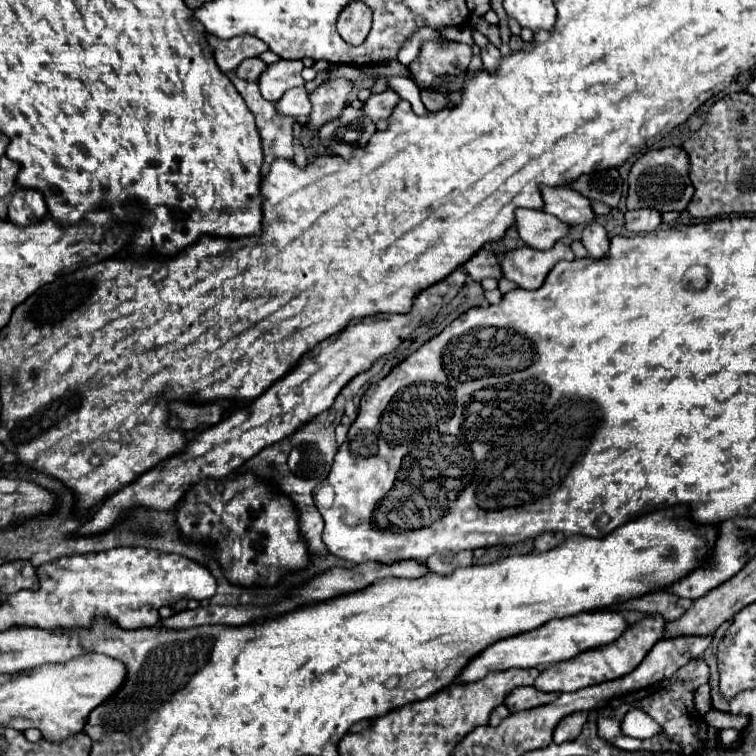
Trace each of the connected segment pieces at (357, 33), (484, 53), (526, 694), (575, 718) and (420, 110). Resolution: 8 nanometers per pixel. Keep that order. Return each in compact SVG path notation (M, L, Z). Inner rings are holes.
M349 4L337 18L337 32L347 44L359 46L371 30L371 14L365 4Z
M487 44L487 46L481 48L481 58L483 58L483 66L487 70L495 70L499 66L501 54L499 54L499 50L493 44Z
M519 686L513 688L513 692L509 692L505 696L505 706L509 708L509 712L519 712L519 710L529 710L529 708L537 708L543 704L553 702L559 696L559 692L539 692L533 686Z
M575 712L575 714L565 716L565 718L557 724L557 728L555 728L555 732L553 732L553 742L561 744L561 742L567 742L567 740L577 738L585 722L587 722L587 712Z
M387 78L387 80L389 80L389 88L393 88L395 92L401 94L401 98L411 102L413 112L417 112L419 116L427 112L427 108L423 106L423 102L419 98L419 88L413 84L413 80L409 80L409 78Z

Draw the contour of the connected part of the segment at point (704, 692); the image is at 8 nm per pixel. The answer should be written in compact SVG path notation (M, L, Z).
M704 684L698 688L698 697L694 697L697 712L704 716L711 710L711 686Z

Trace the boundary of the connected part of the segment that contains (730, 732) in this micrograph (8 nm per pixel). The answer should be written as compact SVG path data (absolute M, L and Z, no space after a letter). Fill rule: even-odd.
M735 728L721 730L721 732L717 734L717 742L719 742L719 746L721 746L721 748L731 750L731 748L739 742L739 730L735 730Z

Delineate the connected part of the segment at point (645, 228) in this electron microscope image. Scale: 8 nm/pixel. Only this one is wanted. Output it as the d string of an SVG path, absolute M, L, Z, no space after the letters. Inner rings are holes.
M641 208L641 210L631 210L625 214L625 226L633 234L643 234L643 232L653 232L661 224L661 212L651 210L651 208Z

